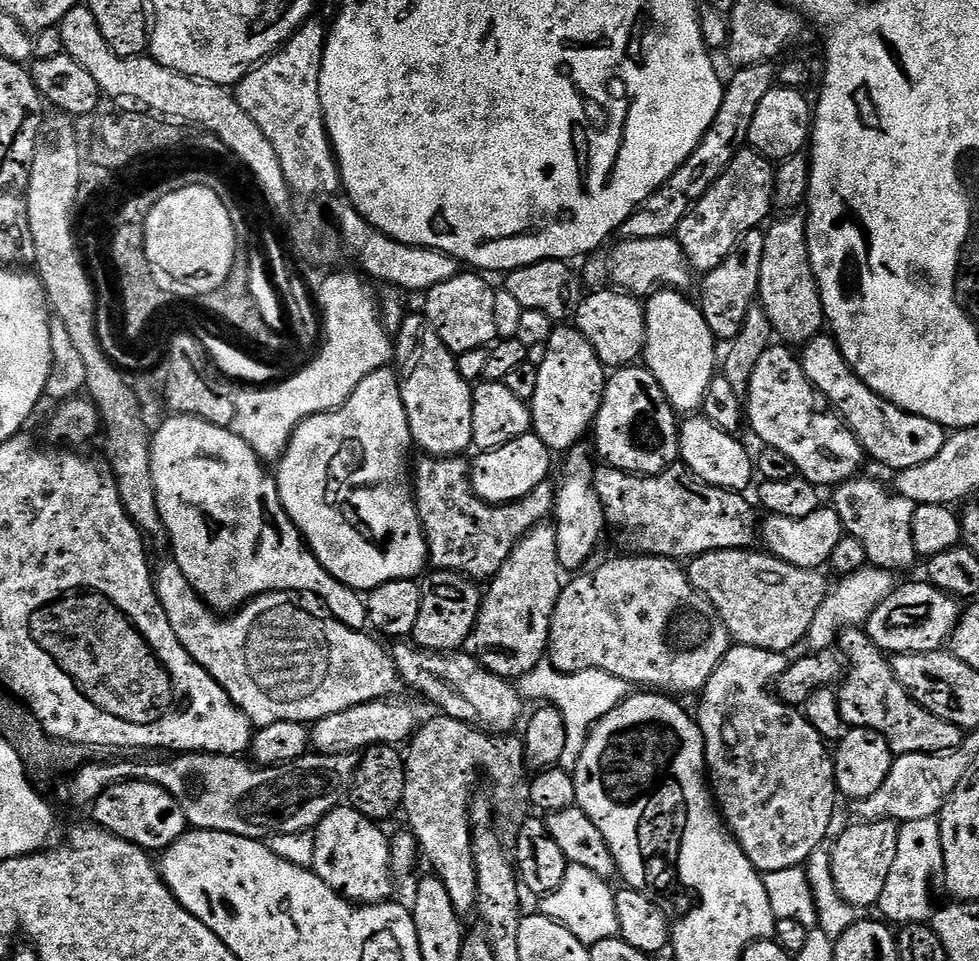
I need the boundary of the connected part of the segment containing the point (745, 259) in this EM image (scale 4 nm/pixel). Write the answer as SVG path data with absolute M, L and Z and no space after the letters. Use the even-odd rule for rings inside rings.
M760 228L750 230L738 238L734 250L722 258L719 266L714 270L703 273L700 284L700 300L698 307L706 318L706 326L716 336L717 341L727 342L735 338L746 314L754 307L760 295L760 271L762 270L762 249L765 248L764 232Z

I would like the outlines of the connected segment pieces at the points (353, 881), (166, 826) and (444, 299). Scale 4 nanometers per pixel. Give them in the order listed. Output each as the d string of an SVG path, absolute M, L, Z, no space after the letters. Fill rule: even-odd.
M337 806L336 808L330 810L325 814L320 823L316 825L314 829L314 858L312 859L311 871L318 874L318 878L322 878L322 882L326 882L326 886L330 886L336 892L339 892L341 896L346 900L351 900L353 904L382 904L389 899L388 896L392 892L392 883L394 883L394 877L391 871L391 849L390 840L386 835L384 837L384 832L379 823L374 820L368 820L362 814L358 813L351 806Z
M122 780L111 784L92 801L90 811L97 825L126 842L136 844L152 854L163 853L173 842L189 831L190 825L182 806L162 786L148 780Z
M460 270L454 278L438 282L438 286L431 288L423 297L423 316L436 331L438 338L442 338L444 345L454 354L488 348L497 339L494 330L494 298L497 289L491 288L483 278L483 275L475 271Z

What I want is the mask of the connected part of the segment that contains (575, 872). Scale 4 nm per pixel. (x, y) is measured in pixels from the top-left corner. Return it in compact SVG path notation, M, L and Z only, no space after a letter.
M569 864L566 878L562 878L562 886L539 901L539 911L549 916L554 922L566 926L578 942L586 945L597 944L603 940L619 937L618 914L614 910L616 892L607 880L598 878L598 874L586 870L586 866Z

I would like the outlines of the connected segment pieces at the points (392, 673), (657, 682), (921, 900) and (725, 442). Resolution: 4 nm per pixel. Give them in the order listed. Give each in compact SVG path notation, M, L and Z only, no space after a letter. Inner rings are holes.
M168 562L168 564L162 565L160 569L158 567L155 569L154 585L162 610L166 614L166 618L170 622L180 645L195 658L197 664L201 664L220 683L226 690L228 697L234 701L240 711L248 715L248 719L252 721L253 725L262 728L270 726L274 722L298 722L299 724L311 725L330 714L338 714L338 710L350 710L350 706L355 704L365 704L371 700L382 700L391 697L395 693L392 691L398 686L401 687L402 681L400 675L396 672L396 663L392 661L389 651L379 644L381 641L375 635L369 634L367 631L350 630L342 622L333 620L327 615L315 616L314 613L307 612L302 605L295 604L292 601L295 600L293 593L267 592L265 596L258 596L256 599L248 601L231 618L221 618L200 599L200 596L190 586L188 580L182 574L182 570L175 562Z
M627 554L628 556L624 556L621 560L608 560L605 564L600 564L596 568L596 572L588 572L585 571L583 574L576 574L571 577L572 580L563 585L560 590L560 597L558 598L558 606L554 610L554 618L550 622L550 638L548 639L548 650L546 653L547 663L553 664L556 669L560 672L585 672L586 670L606 670L606 674L614 674L618 678L622 678L629 686L636 686L636 684L644 684L640 686L647 686L652 690L667 690L669 693L672 692L693 692L693 694L699 693L706 686L706 682L710 678L710 674L714 674L714 670L718 666L718 662L722 662L722 658L726 653L728 653L728 649L730 647L730 637L728 631L726 630L726 626L722 622L722 618L719 614L714 610L714 606L702 595L697 588L688 580L687 571L677 561L669 560L663 556L646 556L643 554Z
M935 816L905 820L899 830L898 850L894 854L894 866L890 866L890 875L886 878L886 887L880 895L879 915L892 926L928 924L934 911L932 888L939 889L944 883L940 821Z
M692 414L688 421L680 424L680 460L687 468L703 480L705 484L713 484L716 488L725 488L731 492L747 493L754 480L754 460L744 449L739 435L720 430L714 422L703 414Z

